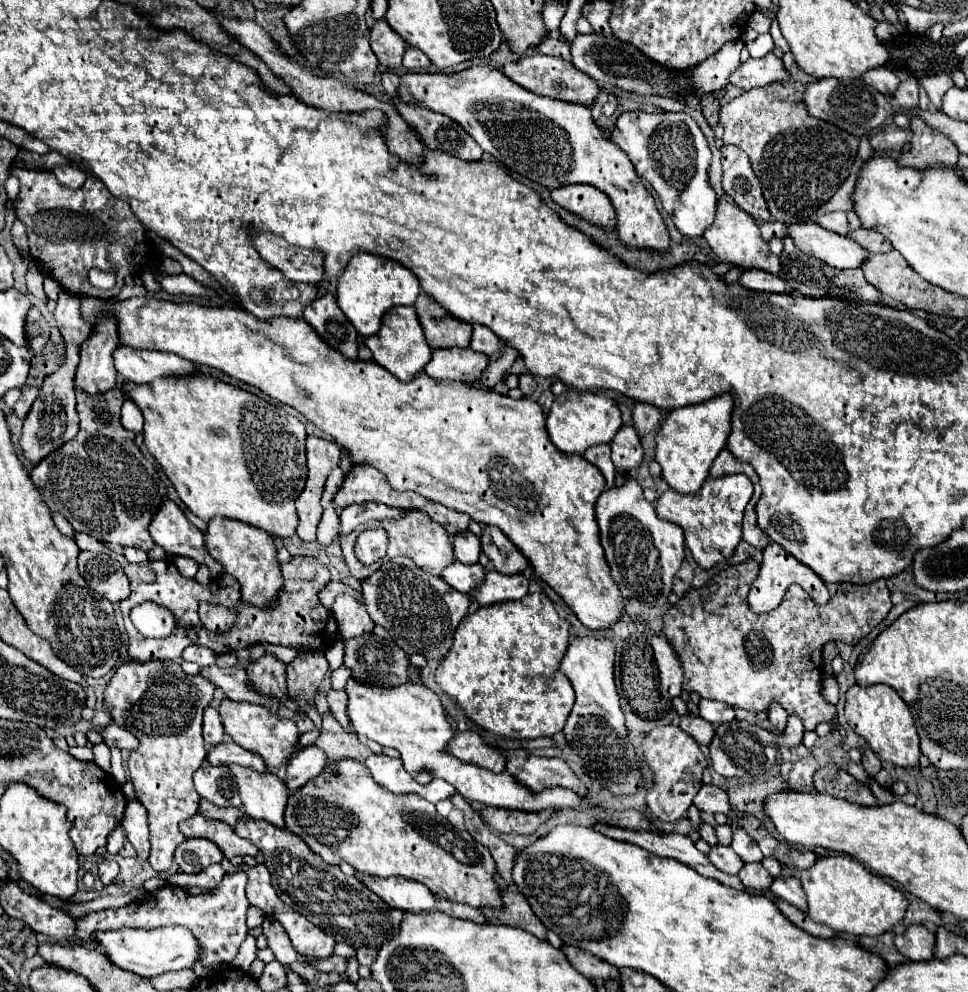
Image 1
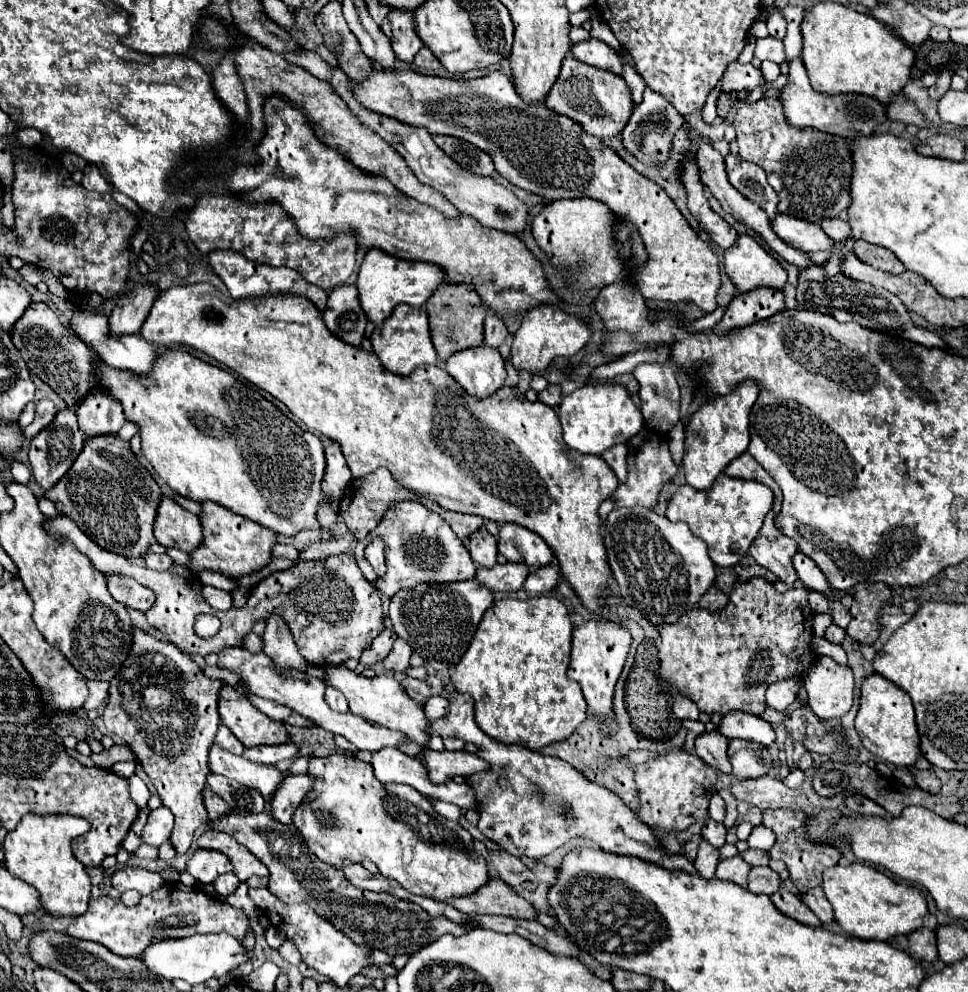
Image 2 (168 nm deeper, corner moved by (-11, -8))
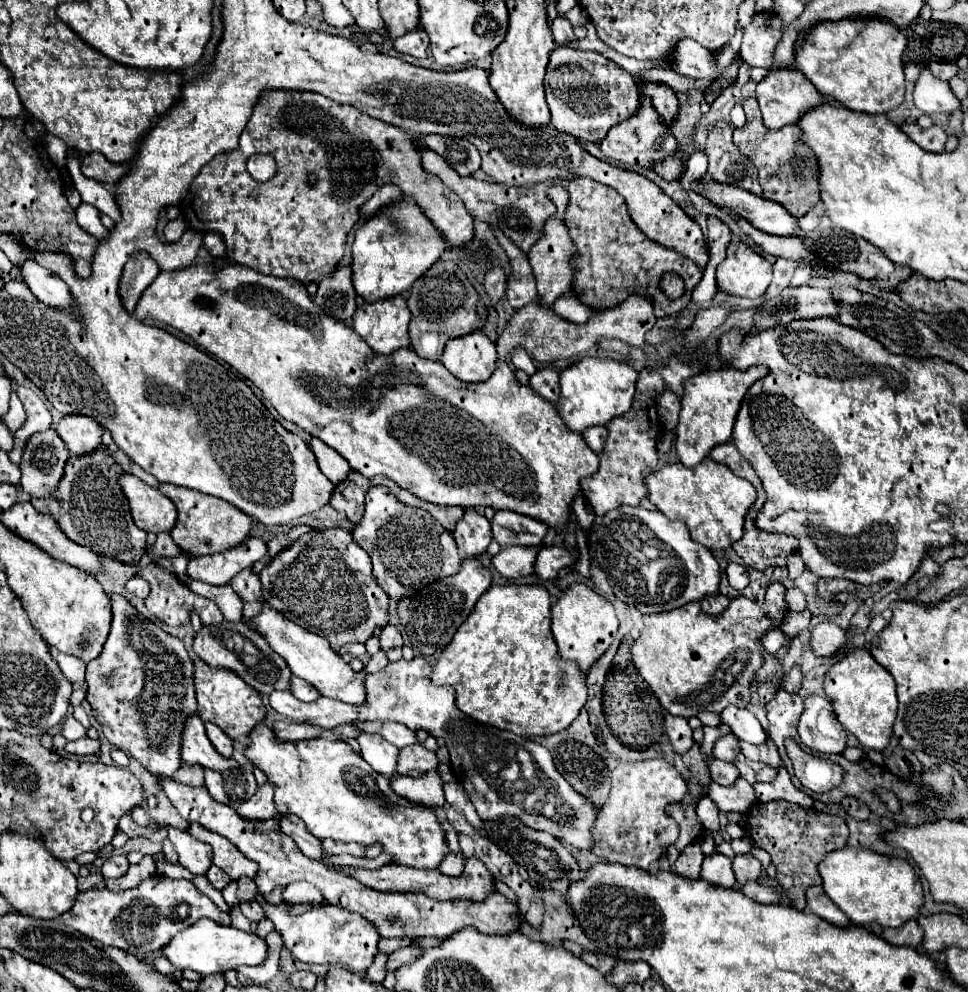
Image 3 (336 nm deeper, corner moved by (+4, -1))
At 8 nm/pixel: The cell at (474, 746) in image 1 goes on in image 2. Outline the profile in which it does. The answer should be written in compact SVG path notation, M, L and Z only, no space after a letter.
M427 748L423 752L423 758L427 760L427 770L429 770L429 778L431 782L447 782L453 776L471 776L475 772L487 772L491 770L491 766L479 758L477 754L471 754L467 750L459 750L459 752L435 752L431 748Z

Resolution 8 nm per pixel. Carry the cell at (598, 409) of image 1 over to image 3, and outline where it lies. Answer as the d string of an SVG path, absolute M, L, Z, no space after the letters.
M584 357L560 373L562 391L560 401L556 405L558 413L564 419L564 423L576 433L582 433L584 427L590 425L606 425L610 419L624 415L632 407L636 381L638 371L626 363L600 357Z

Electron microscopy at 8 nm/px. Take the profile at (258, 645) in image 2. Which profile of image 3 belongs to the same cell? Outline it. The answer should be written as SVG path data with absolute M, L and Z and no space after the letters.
M188 581L188 587L192 593L198 593L200 597L208 597L210 601L214 601L218 605L218 609L222 611L226 621L242 621L243 602L230 585L222 585L222 587L214 587L214 585L206 585L200 581Z

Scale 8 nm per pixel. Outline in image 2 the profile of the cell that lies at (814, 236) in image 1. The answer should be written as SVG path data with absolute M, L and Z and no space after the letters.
M777 214L771 226L781 240L801 252L827 252L835 246L835 242L821 230L821 226L803 222L799 218Z

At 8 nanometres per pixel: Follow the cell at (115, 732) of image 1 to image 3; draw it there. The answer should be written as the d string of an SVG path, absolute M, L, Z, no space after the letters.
M82 737L78 741L66 743L64 751L70 753L70 755L94 755L94 753L100 751L100 741L98 739L90 739L90 737Z

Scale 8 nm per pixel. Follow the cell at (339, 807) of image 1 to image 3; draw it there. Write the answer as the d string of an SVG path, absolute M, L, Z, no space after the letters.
M260 721L248 735L250 743L244 751L246 759L262 769L268 781L274 785L274 803L282 815L296 815L304 821L308 831L318 839L334 839L334 841L356 841L366 847L380 841L386 853L392 853L394 863L404 863L416 869L436 869L442 859L448 855L448 845L444 839L444 831L436 821L432 809L424 809L408 803L404 797L396 795L390 789L390 779L372 771L372 767L352 751L346 741L330 741L330 739L308 739L308 741L278 741L274 737L272 727L266 721Z

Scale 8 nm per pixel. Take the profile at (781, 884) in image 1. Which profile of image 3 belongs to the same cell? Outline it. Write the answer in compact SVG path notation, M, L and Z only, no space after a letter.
M810 887L806 891L806 899L808 899L806 909L810 913L826 919L828 923L832 923L836 927L848 927L850 925L848 915L844 911L840 911L840 907L830 901L830 897L824 893L822 887Z

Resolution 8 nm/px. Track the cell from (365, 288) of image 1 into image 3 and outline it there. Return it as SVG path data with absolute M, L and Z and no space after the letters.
M402 195L396 203L380 207L358 231L352 245L352 283L364 301L374 303L394 295L406 295L412 283L442 257L446 239L442 231L424 215L420 205Z

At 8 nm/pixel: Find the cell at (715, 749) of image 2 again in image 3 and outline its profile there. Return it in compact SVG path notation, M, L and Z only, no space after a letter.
M710 759L708 761L708 769L710 769L710 777L718 785L732 785L740 777L740 771L736 769L736 765L724 763L720 759Z

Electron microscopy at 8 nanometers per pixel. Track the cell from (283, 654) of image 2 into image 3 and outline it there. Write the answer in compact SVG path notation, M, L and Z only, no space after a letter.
M246 567L244 571L240 571L240 575L234 575L230 585L244 601L244 617L250 619L252 615L256 615L262 607L264 597L260 591L260 587L262 587L260 577L256 573L252 573L252 567Z

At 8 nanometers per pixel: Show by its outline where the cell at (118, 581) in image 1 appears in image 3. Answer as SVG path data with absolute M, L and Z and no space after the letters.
M132 577L126 587L128 587L130 593L134 593L134 595L138 595L138 597L142 597L142 599L146 599L148 593L150 593L150 585L148 585L148 581L144 581L142 577Z

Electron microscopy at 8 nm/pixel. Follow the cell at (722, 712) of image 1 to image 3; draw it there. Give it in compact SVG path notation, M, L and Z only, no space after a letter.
M732 705L732 707L726 707L720 715L722 715L722 723L728 723L732 727L732 733L740 741L748 741L754 745L768 741L768 735L762 729L760 721L748 709L740 709Z

